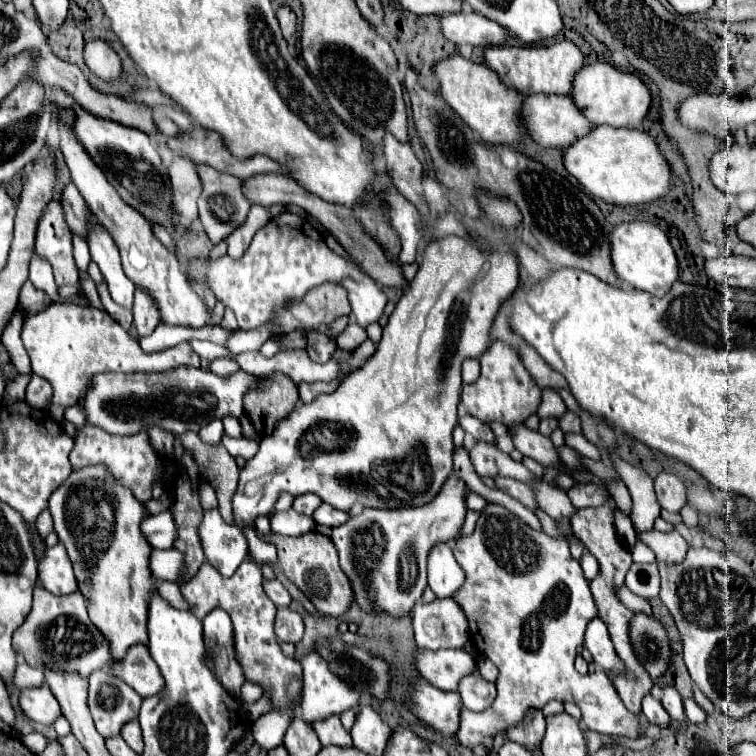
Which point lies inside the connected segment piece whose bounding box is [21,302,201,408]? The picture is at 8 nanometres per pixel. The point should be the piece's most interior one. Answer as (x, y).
(67, 344)

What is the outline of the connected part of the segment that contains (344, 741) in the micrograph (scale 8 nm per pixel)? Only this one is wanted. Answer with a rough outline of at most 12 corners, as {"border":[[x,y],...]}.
{"border":[[339,716],[313,722],[323,746],[349,746],[351,736]]}

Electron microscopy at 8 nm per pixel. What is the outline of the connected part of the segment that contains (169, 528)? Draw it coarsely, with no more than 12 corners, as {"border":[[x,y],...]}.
{"border":[[169,510],[149,516],[141,531],[153,548],[173,548],[177,526]]}

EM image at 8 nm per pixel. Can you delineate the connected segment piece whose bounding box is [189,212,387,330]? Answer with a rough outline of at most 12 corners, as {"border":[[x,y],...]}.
{"border":[[291,212],[261,228],[243,258],[189,272],[241,330],[323,282],[345,284],[355,320],[387,296]]}

